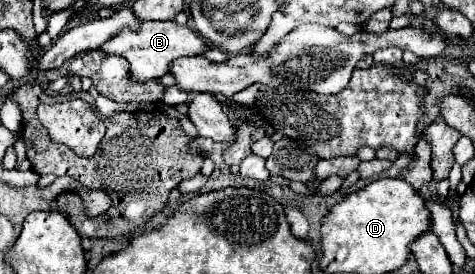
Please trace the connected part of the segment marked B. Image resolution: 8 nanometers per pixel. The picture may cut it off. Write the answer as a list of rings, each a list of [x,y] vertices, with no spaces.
[[[174,20],[168,22],[140,22],[138,30],[124,28],[120,34],[112,36],[100,46],[106,54],[118,54],[130,64],[130,78],[134,82],[154,80],[166,74],[166,66],[180,56],[198,56],[208,50],[206,42],[188,26],[178,26]]]

